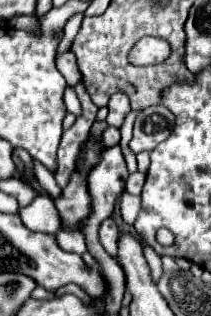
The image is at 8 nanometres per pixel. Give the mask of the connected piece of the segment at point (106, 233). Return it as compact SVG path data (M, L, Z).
M106 219L100 225L100 243L108 253L116 253L118 251L118 225L114 223L114 219Z

